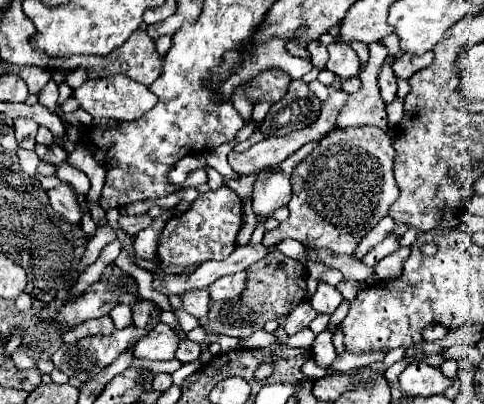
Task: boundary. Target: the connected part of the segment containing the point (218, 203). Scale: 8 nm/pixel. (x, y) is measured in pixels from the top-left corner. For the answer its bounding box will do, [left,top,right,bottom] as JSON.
[157,187,243,267]

